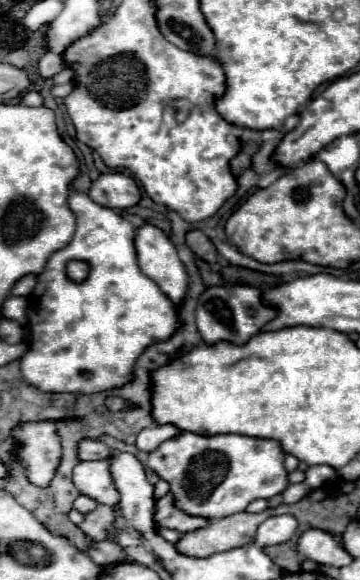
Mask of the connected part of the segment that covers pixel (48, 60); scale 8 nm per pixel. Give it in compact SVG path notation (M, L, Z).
M48 51L48 53L40 59L40 63L38 63L38 71L40 71L40 75L46 77L46 79L50 79L52 75L56 75L56 73L62 71L62 69L64 69L64 67L62 67L62 55L52 53L52 51Z

